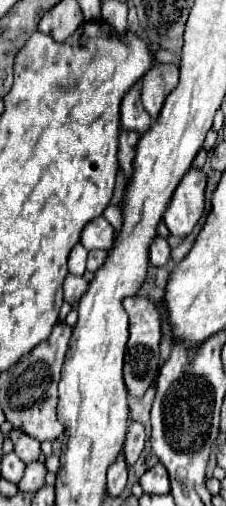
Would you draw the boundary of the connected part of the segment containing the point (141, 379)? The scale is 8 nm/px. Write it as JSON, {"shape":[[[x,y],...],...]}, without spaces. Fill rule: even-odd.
{"shape":[[[127,297],[123,301],[125,311],[129,315],[129,341],[127,341],[127,351],[125,355],[137,355],[137,365],[125,363],[123,367],[123,379],[127,387],[127,395],[133,399],[141,399],[151,385],[157,381],[157,371],[159,371],[159,341],[161,341],[161,315],[157,307],[145,299],[145,297]]]}

